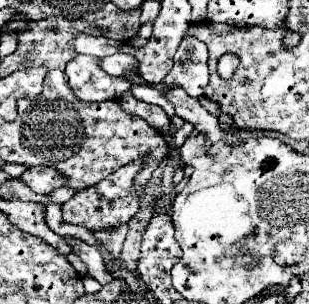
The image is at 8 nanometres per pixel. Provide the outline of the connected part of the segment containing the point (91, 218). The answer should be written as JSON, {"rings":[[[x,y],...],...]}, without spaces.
{"rings":[[[143,157],[137,161],[117,169],[109,177],[105,177],[101,183],[79,191],[75,197],[71,197],[67,203],[63,203],[63,223],[73,223],[73,225],[83,225],[91,231],[103,231],[103,229],[115,229],[123,223],[129,223],[135,213],[139,211],[143,189],[133,191],[133,179],[135,175],[143,169]]]}

